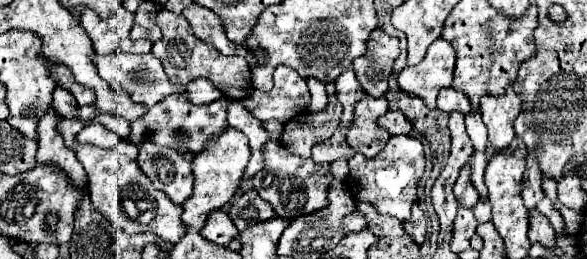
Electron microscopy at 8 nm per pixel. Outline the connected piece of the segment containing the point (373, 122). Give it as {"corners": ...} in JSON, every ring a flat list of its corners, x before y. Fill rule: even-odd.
{"corners":[[366,96,356,104,354,110,354,122,346,134,348,144,362,152,364,156,376,156,384,144,388,142,390,134,378,124,378,118,388,110,388,100]]}

